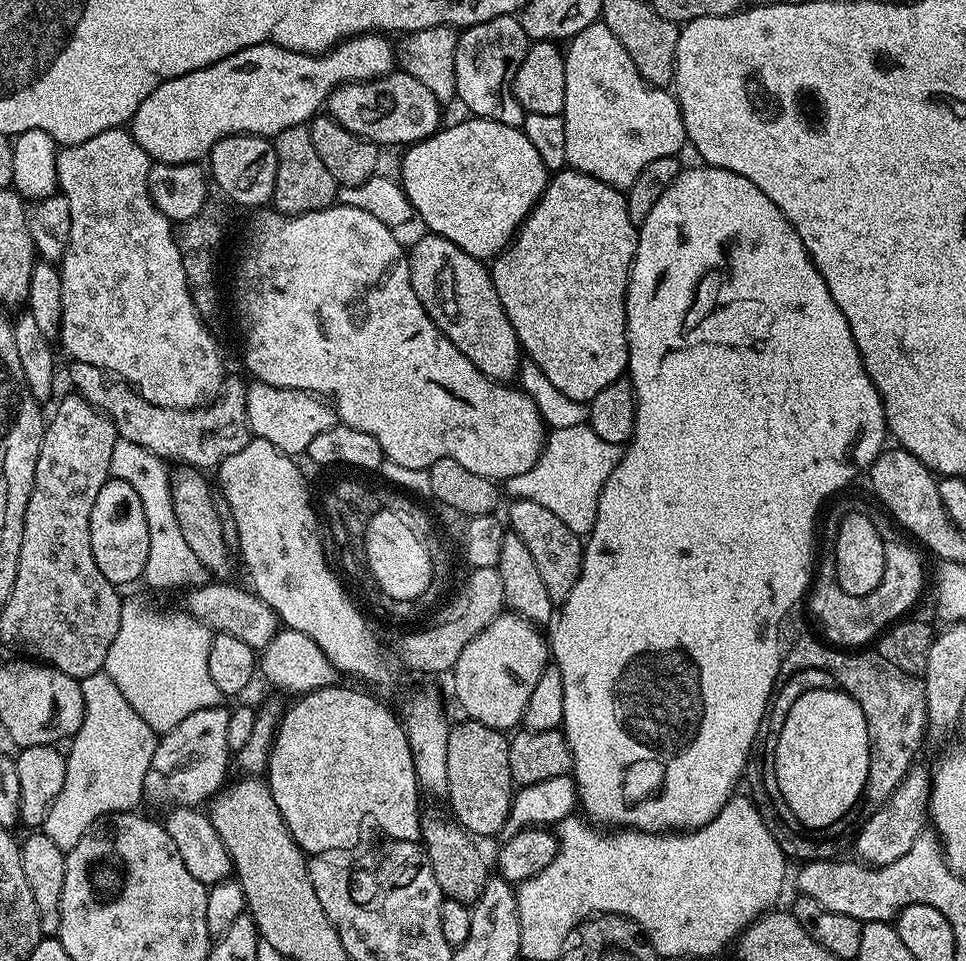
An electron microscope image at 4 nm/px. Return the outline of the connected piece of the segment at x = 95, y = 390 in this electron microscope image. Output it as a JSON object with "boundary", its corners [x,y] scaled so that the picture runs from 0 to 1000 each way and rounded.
{"boundary":[[[75,375],[70,391],[75,394],[78,411],[109,429],[125,458],[134,458],[155,468],[167,479],[183,479],[186,485],[208,489],[223,488],[238,472],[246,472],[257,463],[259,446],[255,431],[254,396],[233,394],[231,405],[223,417],[205,425],[169,425],[151,418],[134,400],[117,393],[110,385],[93,381],[93,377]]]}

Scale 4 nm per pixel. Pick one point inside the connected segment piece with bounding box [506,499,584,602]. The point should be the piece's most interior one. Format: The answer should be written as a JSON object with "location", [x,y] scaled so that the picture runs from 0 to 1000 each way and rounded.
{"location":[578,574]}

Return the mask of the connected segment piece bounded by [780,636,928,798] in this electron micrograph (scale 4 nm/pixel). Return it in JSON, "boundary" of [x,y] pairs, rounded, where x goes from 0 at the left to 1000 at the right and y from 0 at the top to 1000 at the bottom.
{"boundary":[[[828,662],[817,674],[815,671],[807,689],[807,698],[819,701],[830,697],[855,697],[871,720],[878,720],[890,732],[892,743],[896,743],[903,776],[894,822],[899,826],[912,824],[912,829],[918,830],[938,811],[940,803],[949,794],[948,786],[952,777],[959,774],[959,718],[953,704],[932,697],[907,676],[896,677],[891,677],[891,683],[882,687],[883,680],[873,673],[862,672],[849,664],[844,666],[841,662]]]}

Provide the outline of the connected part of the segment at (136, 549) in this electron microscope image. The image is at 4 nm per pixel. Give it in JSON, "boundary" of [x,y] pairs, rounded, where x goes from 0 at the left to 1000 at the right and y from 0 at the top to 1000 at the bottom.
{"boundary":[[[113,497],[106,510],[101,510],[101,522],[97,522],[97,531],[93,535],[93,568],[97,572],[97,585],[101,585],[101,593],[110,597],[115,608],[127,610],[148,600],[151,581],[155,576],[155,552],[147,531],[147,518],[143,518],[143,510],[139,510],[139,506],[133,502]]]}

